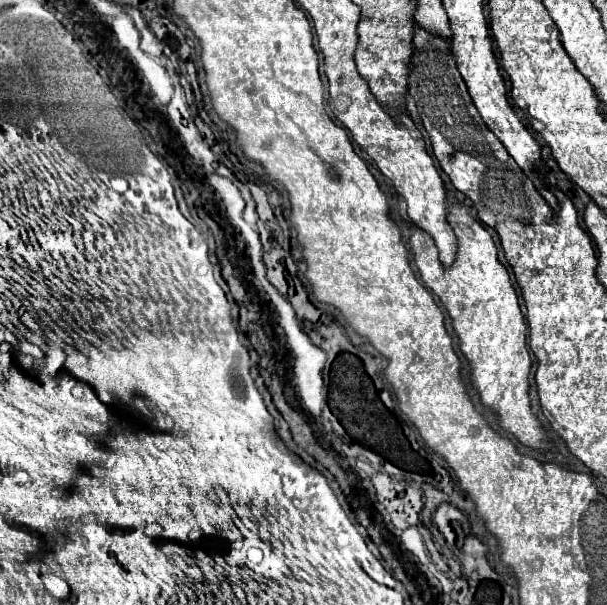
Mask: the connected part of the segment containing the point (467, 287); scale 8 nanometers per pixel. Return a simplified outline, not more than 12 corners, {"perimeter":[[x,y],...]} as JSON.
{"perimeter":[[447,199],[453,265],[415,223],[423,283],[453,319],[483,405],[549,449],[529,409],[531,355],[491,233]]}

